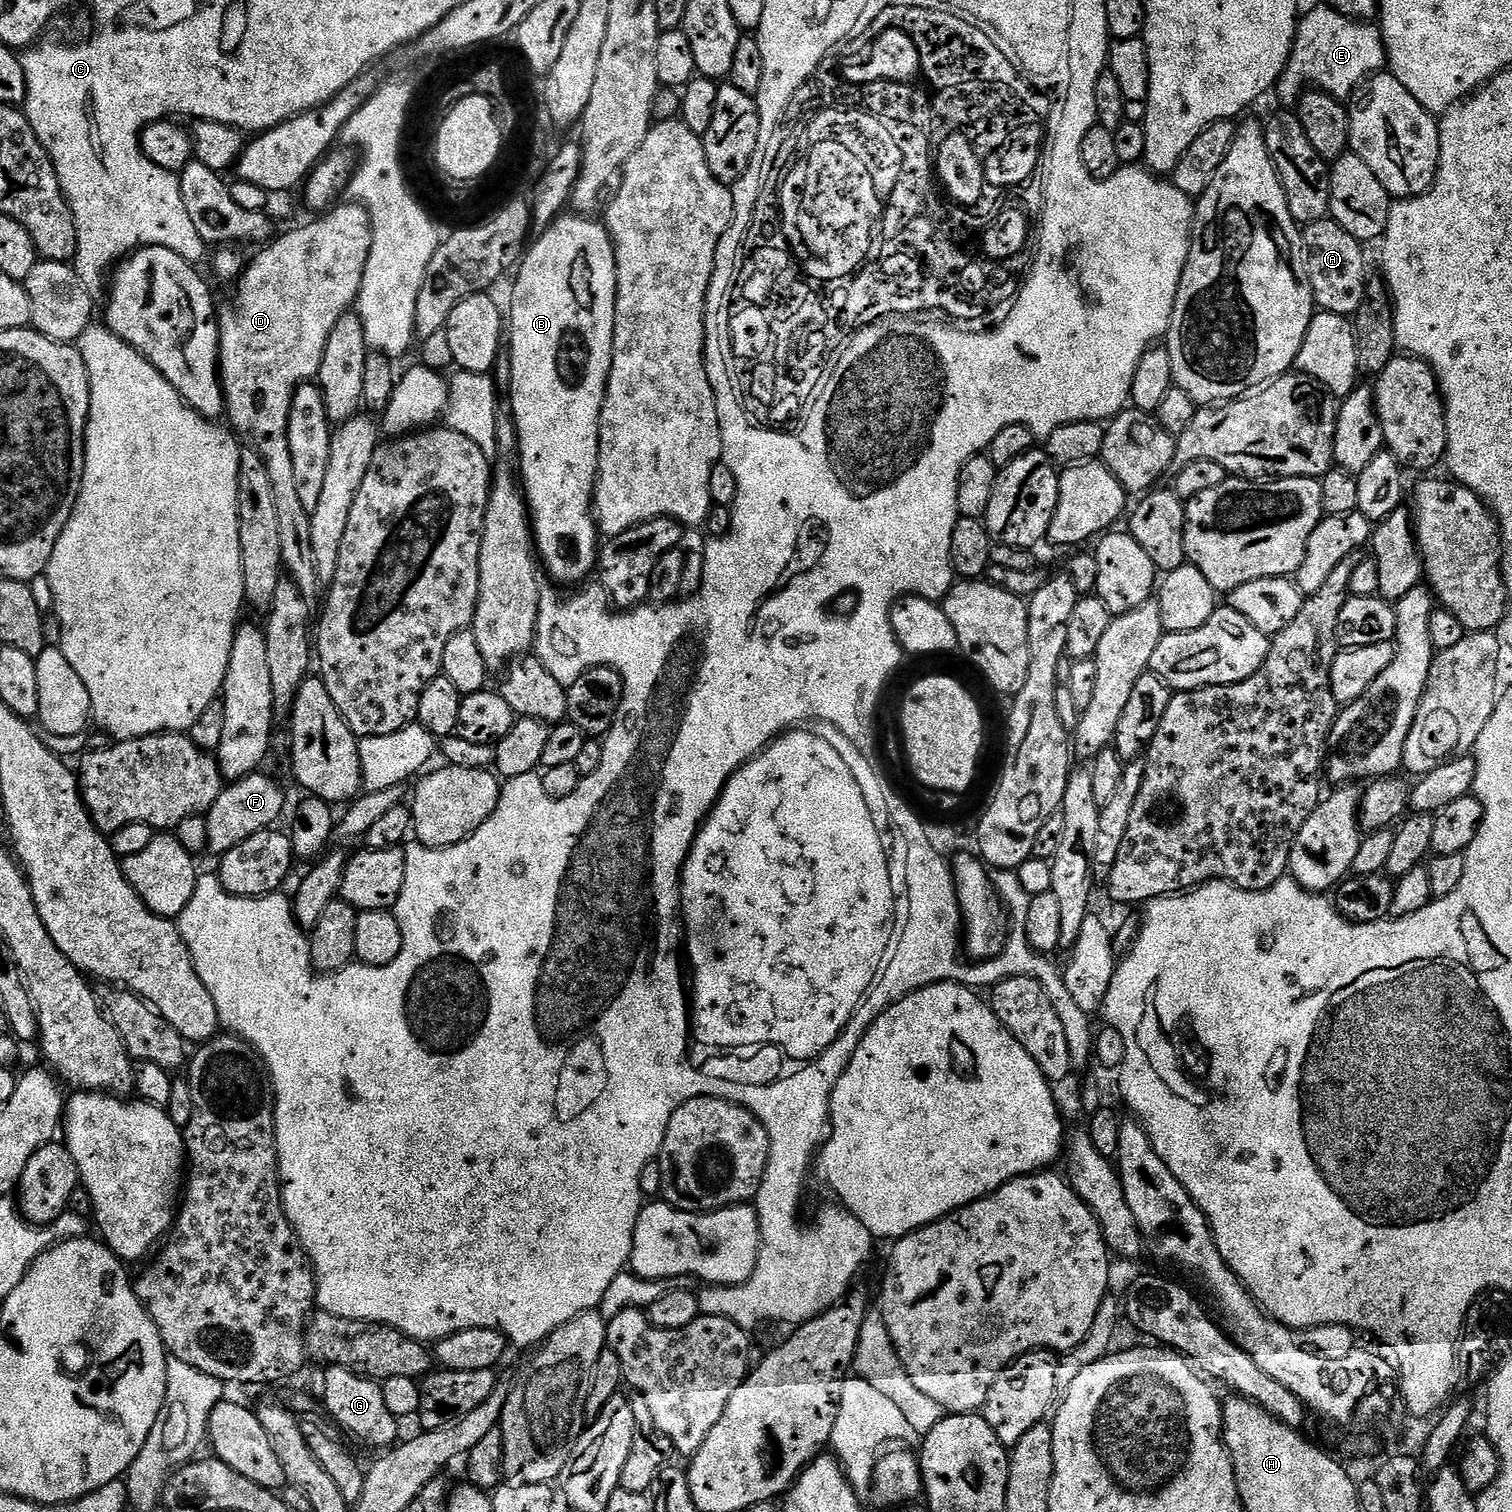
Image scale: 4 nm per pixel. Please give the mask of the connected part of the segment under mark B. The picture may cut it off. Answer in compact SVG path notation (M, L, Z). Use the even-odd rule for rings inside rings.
M561 214L557 216L549 228L543 229L539 234L540 237L525 251L522 259L519 261L518 269L520 273L516 276L516 285L512 288L512 316L510 312L510 344L512 340L512 353L510 359L512 361L512 382L510 391L513 392L512 396L512 416L516 419L516 436L520 439L520 468L518 464L518 472L522 477L522 491L528 501L528 511L532 521L532 530L534 533L534 548L538 553L539 559L548 567L548 572L556 580L561 580L564 584L576 584L587 581L588 576L592 572L592 567L597 567L598 564L598 549L601 547L602 540L598 535L596 526L596 518L594 515L594 493L596 491L596 471L598 470L598 454L600 453L600 415L602 414L602 406L604 405L604 395L606 394L606 386L608 385L608 375L610 374L610 366L612 365L612 347L614 346L614 318L616 317L616 250L612 245L612 235L609 234L607 227L603 223L600 224L596 218L589 218L584 214Z

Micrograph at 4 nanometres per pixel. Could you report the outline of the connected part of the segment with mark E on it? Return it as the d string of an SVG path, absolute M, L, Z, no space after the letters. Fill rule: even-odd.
M1327 6L1312 8L1299 17L1296 41L1288 64L1274 89L1281 105L1292 106L1309 86L1319 86L1337 100L1344 102L1370 76L1385 71L1388 52L1384 49L1384 35L1375 23L1353 19Z

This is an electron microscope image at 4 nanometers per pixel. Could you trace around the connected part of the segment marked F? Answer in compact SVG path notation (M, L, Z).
M263 771L253 772L251 776L229 783L221 792L218 802L207 812L208 834L211 851L223 854L238 846L238 842L246 842L250 834L258 834L262 830L272 828L275 820L284 812L284 792L280 784Z

